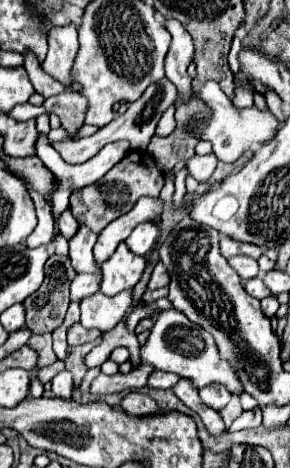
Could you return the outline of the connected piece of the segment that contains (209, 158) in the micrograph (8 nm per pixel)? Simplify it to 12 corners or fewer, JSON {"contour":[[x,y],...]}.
{"contour":[[213,154],[195,156],[187,170],[197,182],[213,176],[219,160]]}

